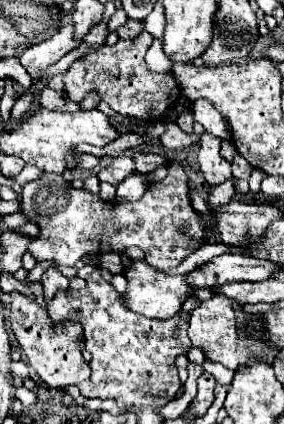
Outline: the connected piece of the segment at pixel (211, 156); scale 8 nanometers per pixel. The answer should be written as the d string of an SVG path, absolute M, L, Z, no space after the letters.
M205 131L199 141L199 169L205 177L205 183L209 183L211 187L221 185L233 177L231 165L219 155L219 149L221 149L221 139Z

